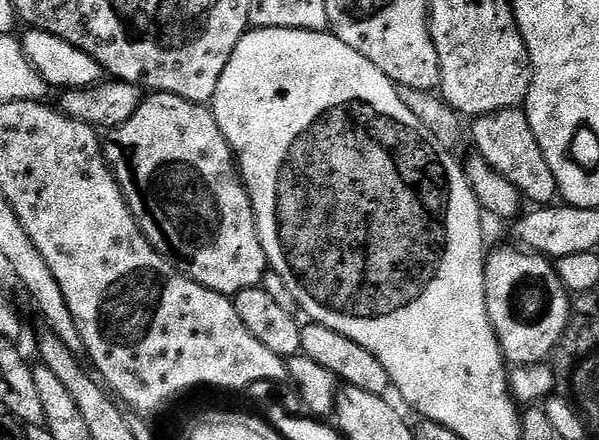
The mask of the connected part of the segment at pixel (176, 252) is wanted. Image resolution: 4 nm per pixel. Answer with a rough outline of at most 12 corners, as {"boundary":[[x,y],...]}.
{"boundary":[[147,93],[102,157],[158,255],[261,287],[254,205],[209,105]]}

